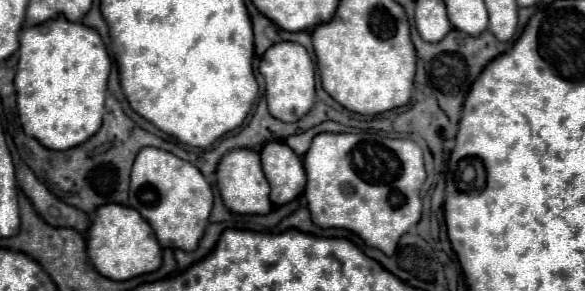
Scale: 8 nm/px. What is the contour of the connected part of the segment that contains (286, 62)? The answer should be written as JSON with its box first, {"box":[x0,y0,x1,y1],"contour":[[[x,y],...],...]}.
{"box":[259,43,315,123],"contour":[[[277,43],[265,51],[259,63],[259,73],[265,77],[265,97],[269,103],[269,113],[285,123],[299,121],[315,103],[315,67],[299,43]]]}

